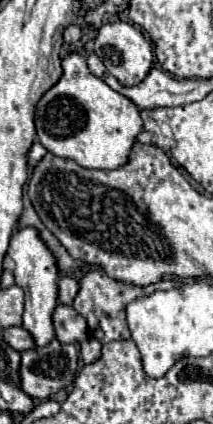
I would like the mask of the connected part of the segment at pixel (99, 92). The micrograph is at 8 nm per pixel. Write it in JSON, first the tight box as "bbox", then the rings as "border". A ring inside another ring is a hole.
{"bbox":[36,52,142,170],"border":[[[80,52],[62,60],[62,78],[36,106],[36,130],[40,144],[54,156],[70,158],[82,168],[116,170],[130,160],[130,152],[142,132],[138,106],[96,78]]]}

